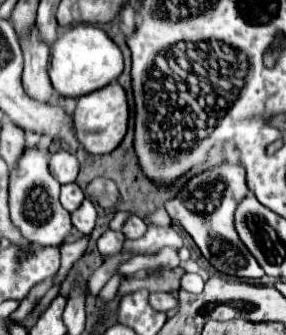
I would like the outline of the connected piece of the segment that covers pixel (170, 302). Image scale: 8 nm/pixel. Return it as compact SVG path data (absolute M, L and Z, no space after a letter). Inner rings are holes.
M151 293L149 303L151 303L151 307L155 307L157 311L163 311L163 313L167 313L169 309L175 309L179 305L179 301L167 293Z

